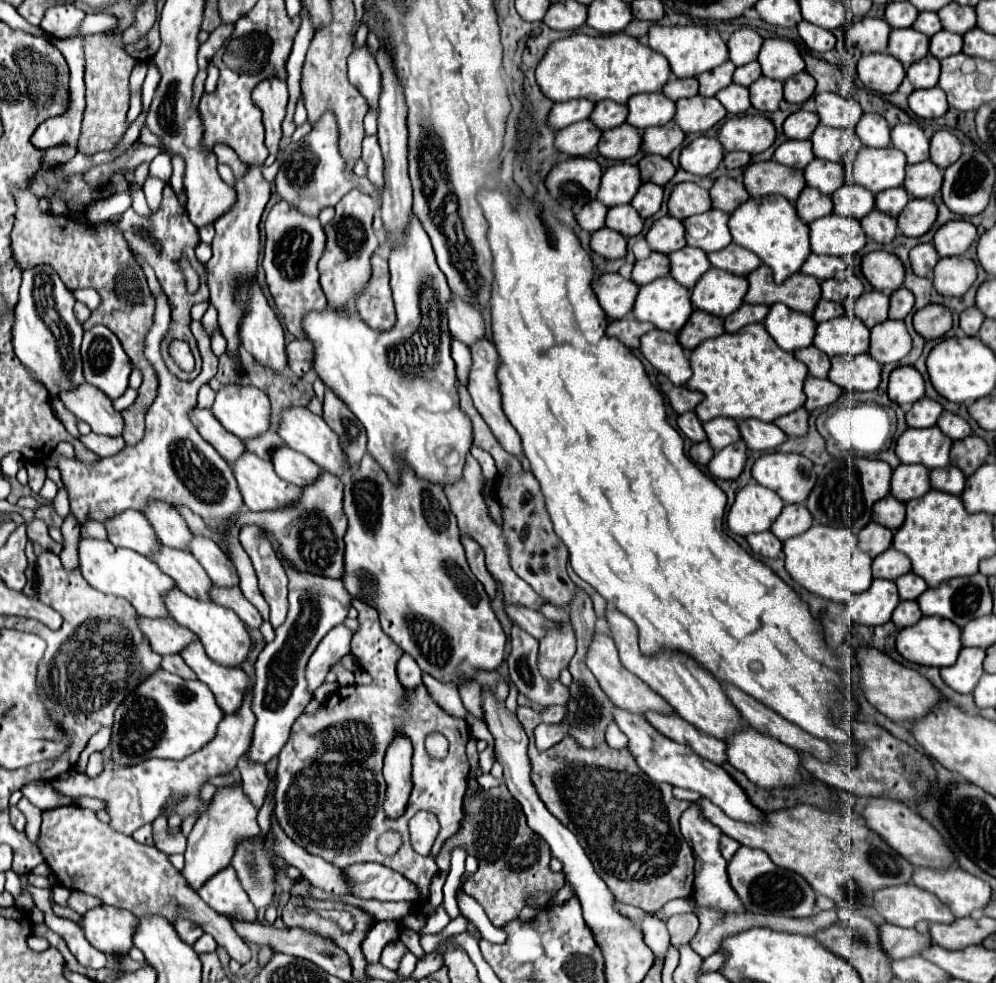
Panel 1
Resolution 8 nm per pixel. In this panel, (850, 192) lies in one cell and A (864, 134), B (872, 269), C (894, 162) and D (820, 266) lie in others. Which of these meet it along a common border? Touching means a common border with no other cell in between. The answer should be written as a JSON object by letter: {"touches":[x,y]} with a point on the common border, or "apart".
{"A":"apart","B":"apart","C":{"touches":[864,187]},"D":"apart"}

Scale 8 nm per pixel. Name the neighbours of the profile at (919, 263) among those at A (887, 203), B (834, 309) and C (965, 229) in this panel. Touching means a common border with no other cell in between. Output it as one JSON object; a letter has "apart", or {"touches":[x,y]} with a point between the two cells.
{"A":"apart","B":"apart","C":{"touches":[935,250]}}

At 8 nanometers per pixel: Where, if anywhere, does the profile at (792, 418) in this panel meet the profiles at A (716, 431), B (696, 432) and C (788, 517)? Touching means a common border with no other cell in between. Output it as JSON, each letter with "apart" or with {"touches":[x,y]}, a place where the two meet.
{"A":"apart","B":"apart","C":"apart"}

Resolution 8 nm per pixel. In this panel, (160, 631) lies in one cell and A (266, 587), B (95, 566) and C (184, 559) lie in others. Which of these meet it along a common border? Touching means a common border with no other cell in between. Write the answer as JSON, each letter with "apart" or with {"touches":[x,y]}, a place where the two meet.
{"A":"apart","B":{"touches":[154,618]},"C":"apart"}

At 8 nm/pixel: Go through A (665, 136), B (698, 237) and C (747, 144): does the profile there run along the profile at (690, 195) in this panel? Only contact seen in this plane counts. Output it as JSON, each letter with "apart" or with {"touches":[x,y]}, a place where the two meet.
{"A":"apart","B":{"touches":[697,214]},"C":"apart"}

